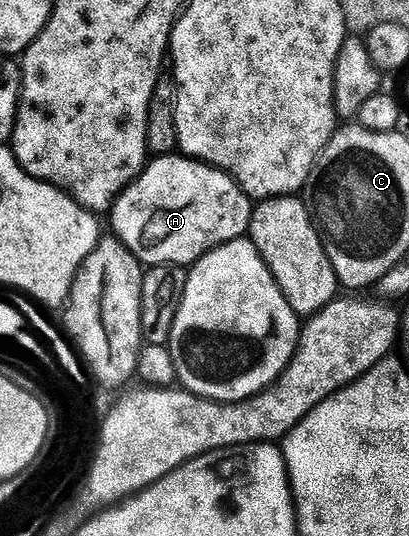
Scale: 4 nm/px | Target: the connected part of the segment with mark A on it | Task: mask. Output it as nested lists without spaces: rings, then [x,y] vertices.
[[[181,153],[158,155],[113,204],[111,231],[143,265],[188,268],[208,251],[242,238],[249,230],[253,209],[254,204],[241,186],[218,167],[210,167],[208,163],[200,163]]]

